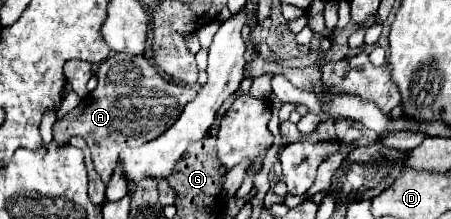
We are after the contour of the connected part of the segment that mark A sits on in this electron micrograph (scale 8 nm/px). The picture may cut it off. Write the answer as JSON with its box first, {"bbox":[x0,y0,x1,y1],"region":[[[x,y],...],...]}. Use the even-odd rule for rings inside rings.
{"bbox":[54,54,196,184],"region":[[[112,54],[98,64],[96,78],[96,90],[86,94],[72,112],[54,124],[54,140],[68,142],[72,136],[82,136],[90,146],[92,158],[96,158],[96,172],[102,182],[108,184],[116,168],[118,154],[124,148],[142,146],[158,138],[158,134],[162,134],[162,130],[182,114],[182,106],[194,98],[196,88],[164,80],[154,64],[144,56],[134,54]]]}

